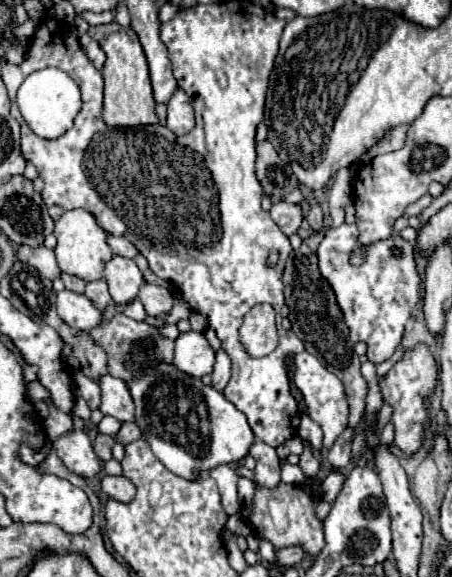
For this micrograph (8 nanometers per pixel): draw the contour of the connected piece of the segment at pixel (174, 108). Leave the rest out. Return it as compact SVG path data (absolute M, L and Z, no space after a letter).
M177 89L171 101L167 103L167 127L175 135L185 135L195 127L193 107L181 89Z

